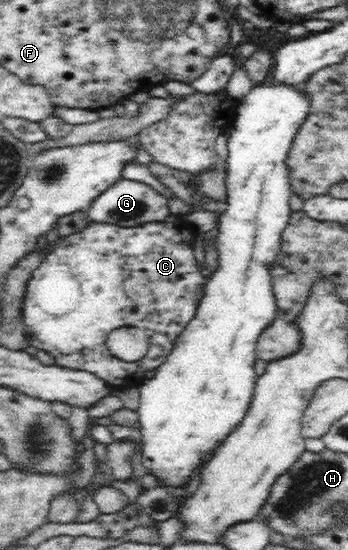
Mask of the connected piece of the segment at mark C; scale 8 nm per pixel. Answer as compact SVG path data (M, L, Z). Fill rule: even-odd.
M178 221L143 223L134 227L119 225L92 225L63 240L53 240L40 265L28 281L23 307L24 336L27 344L48 351L59 367L76 371L90 371L111 388L129 388L144 382L146 371L162 367L174 341L190 323L196 313L198 299L205 277L200 274L193 252L195 234L183 228ZM121 327L137 327L144 330L149 340L149 351L139 361L121 361L112 356L106 347L110 331Z

